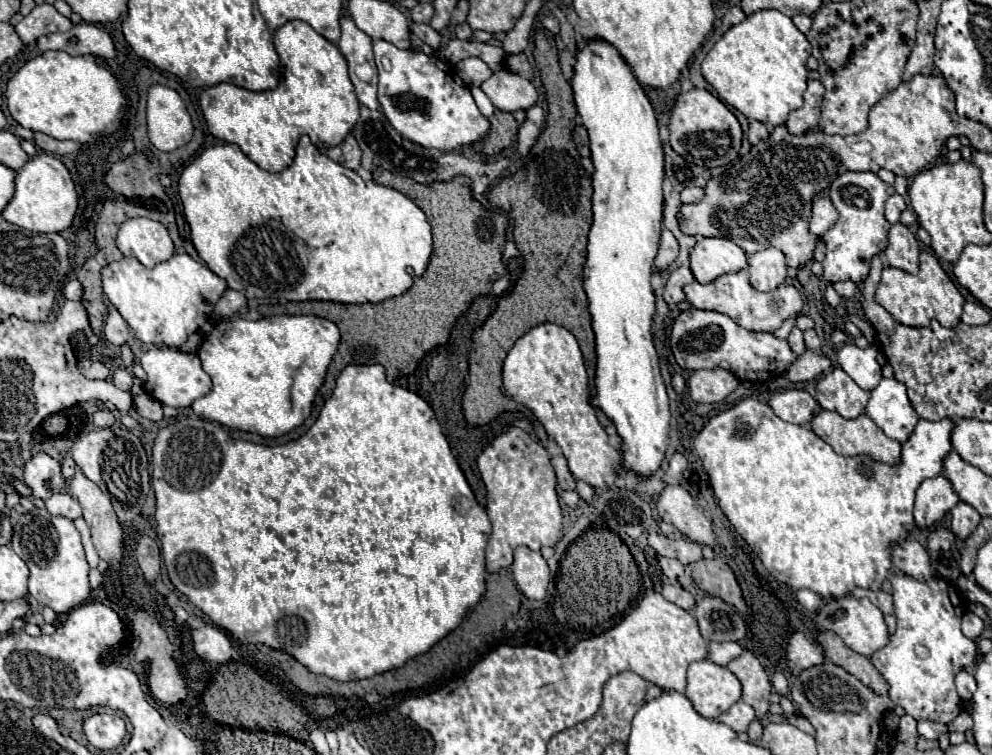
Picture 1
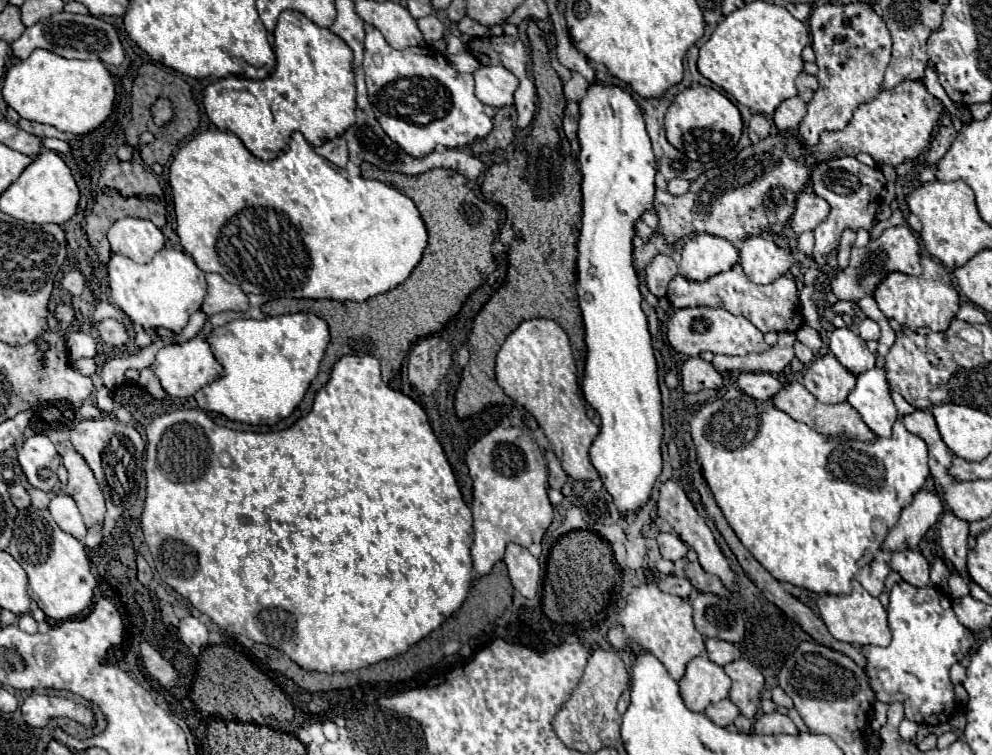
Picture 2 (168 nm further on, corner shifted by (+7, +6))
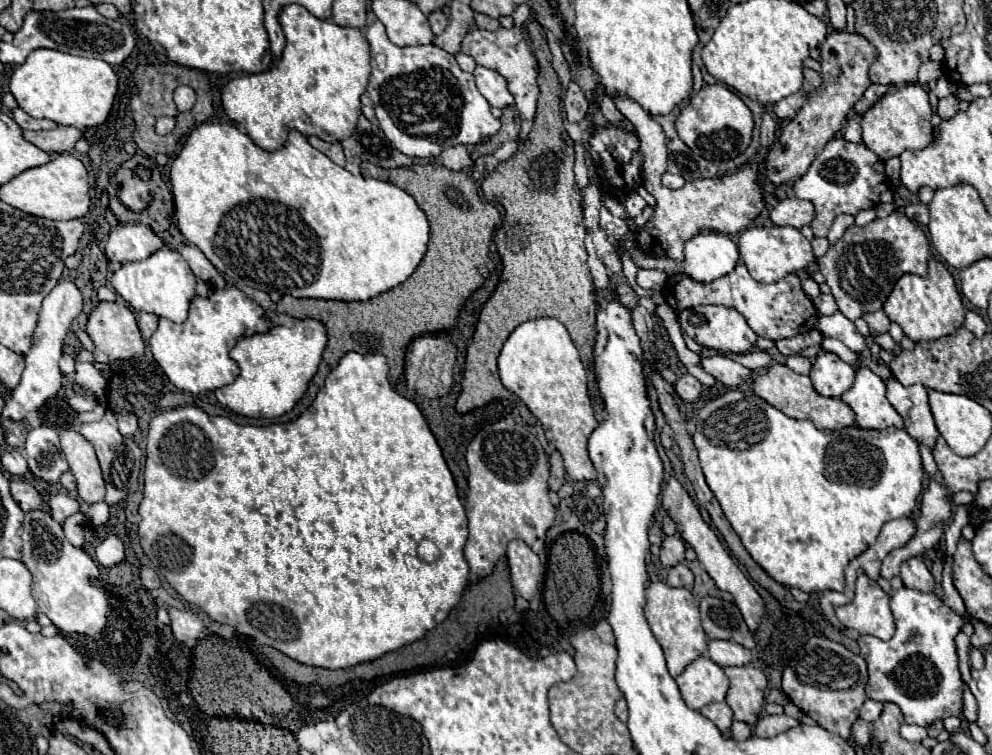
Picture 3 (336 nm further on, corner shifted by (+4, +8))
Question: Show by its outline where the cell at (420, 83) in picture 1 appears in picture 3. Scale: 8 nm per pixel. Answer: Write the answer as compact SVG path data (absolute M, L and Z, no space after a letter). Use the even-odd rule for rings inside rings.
M373 21L365 29L365 37L371 45L371 57L383 53L387 57L385 71L379 71L373 63L373 73L367 85L367 95L375 105L375 115L385 137L405 155L433 159L443 149L455 145L475 145L493 137L501 129L501 121L491 115L491 105L475 87L471 73L459 69L455 55L435 47L397 47L389 41L381 21ZM437 115L437 133L423 133L429 119ZM445 129L445 135L441 135Z

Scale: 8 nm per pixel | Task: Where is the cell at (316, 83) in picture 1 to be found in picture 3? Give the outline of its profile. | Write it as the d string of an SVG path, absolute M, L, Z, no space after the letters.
M297 3L281 9L279 23L287 39L281 59L265 73L231 79L221 91L225 113L245 129L255 145L267 151L281 149L291 129L329 143L351 137L361 115L361 95L371 75L365 33L339 27L329 19L317 19Z

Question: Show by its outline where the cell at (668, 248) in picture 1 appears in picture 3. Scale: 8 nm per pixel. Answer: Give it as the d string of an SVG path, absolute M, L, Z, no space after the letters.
M629 193L629 197L625 197L625 209L627 209L631 219L639 217L645 207L647 207L647 203L645 203L645 199L639 193Z

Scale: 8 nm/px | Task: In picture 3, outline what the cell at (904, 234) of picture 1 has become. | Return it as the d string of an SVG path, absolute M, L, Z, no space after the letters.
M893 211L883 219L867 223L865 227L849 225L843 237L817 259L817 267L825 275L825 281L829 281L839 311L855 321L863 313L883 309L883 303L901 275L915 273L919 277L927 277L929 257L929 239L923 229L907 219L903 211Z

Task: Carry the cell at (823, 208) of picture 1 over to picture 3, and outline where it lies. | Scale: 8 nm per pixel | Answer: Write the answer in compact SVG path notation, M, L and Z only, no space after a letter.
M783 199L769 213L775 225L791 225L797 229L809 225L813 221L813 215L815 215L813 205L801 199Z

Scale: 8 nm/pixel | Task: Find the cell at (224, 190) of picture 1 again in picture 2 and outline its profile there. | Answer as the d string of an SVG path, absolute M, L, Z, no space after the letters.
M206 131L196 135L192 141L188 141L174 157L170 165L170 187L172 187L172 197L174 197L174 211L176 211L176 233L180 237L180 243L184 251L194 259L194 263L204 271L204 273L218 273L222 275L228 283L238 285L244 293L262 293L268 297L296 297L296 299L336 299L336 301L366 301L370 297L382 295L394 287L398 287L410 273L412 269L420 263L422 251L426 247L426 227L420 217L420 211L408 199L404 193L398 189L384 185L376 179L352 179L344 169L334 167L328 159L322 159L312 145L304 139L302 133L294 133L290 139L290 147L286 153L276 157L274 161L260 161L256 159L244 145L242 141L224 131Z

